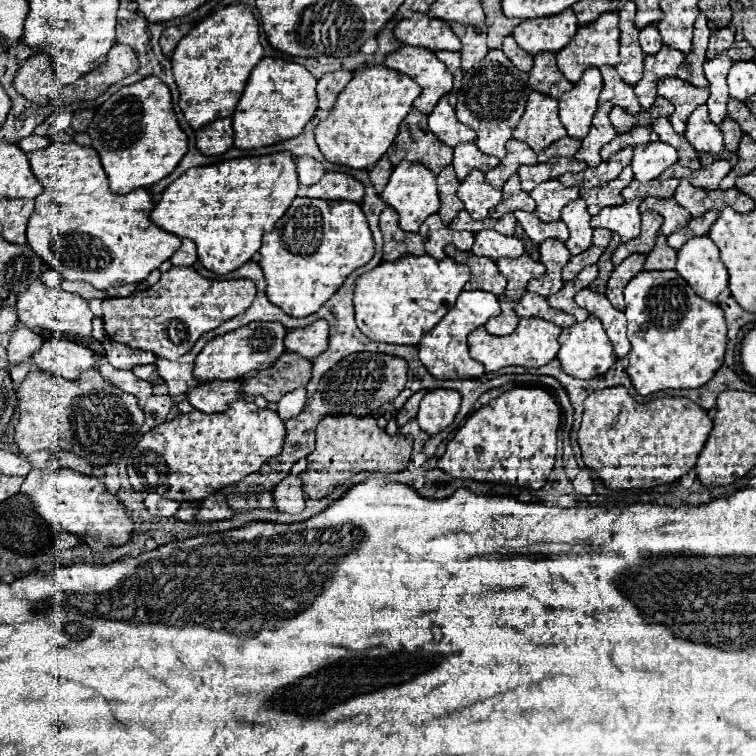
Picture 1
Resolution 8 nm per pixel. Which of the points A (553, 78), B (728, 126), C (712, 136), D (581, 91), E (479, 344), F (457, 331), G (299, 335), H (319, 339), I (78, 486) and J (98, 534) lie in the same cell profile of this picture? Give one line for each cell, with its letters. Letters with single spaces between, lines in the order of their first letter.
A
B
C
D
E
F
G H
I J

